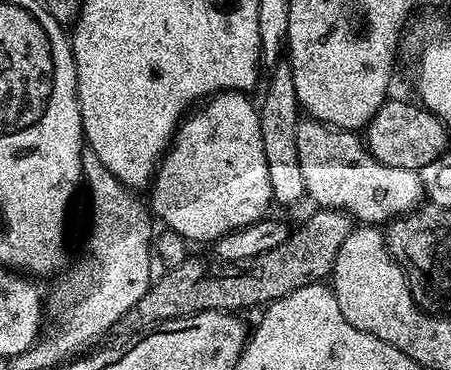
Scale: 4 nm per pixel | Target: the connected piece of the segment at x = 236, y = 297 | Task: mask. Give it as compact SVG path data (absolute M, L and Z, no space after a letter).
M319 208L296 232L294 229L288 235L284 244L273 250L265 250L240 264L191 256L176 268L168 267L152 283L145 296L120 318L118 331L138 334L166 320L192 316L198 312L235 314L240 311L238 308L258 309L293 294L293 290L301 290L301 286L326 281L335 265L337 250L341 250L341 242L349 238L352 227L353 221L347 213L336 208Z

